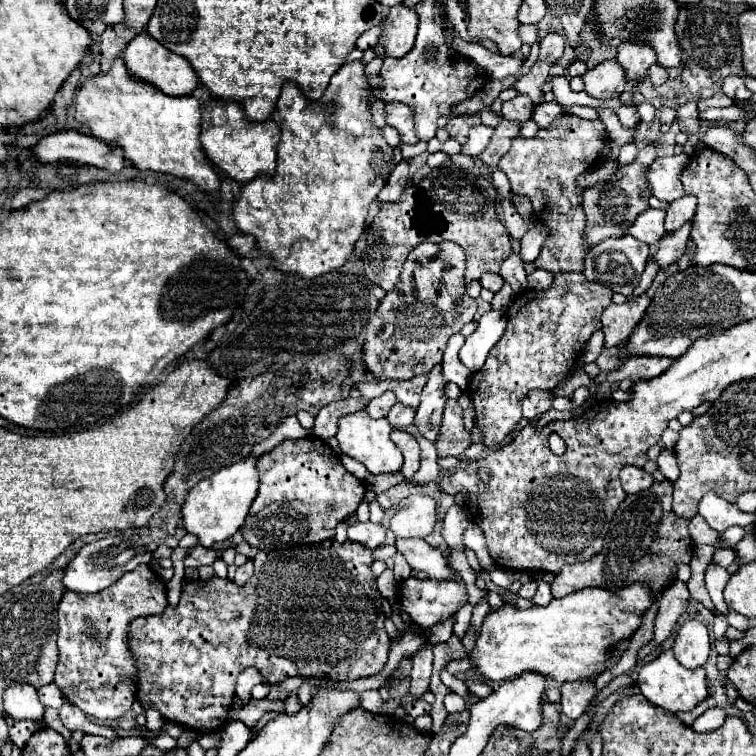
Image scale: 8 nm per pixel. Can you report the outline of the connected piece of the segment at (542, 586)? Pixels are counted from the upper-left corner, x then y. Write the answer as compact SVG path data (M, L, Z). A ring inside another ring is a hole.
M539 580L539 588L537 588L537 594L531 598L531 602L533 604L537 604L537 606L547 606L547 602L551 602L551 586L549 584L545 584L543 580Z

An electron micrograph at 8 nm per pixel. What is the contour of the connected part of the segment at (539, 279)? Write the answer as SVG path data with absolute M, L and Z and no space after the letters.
M535 270L527 278L529 278L529 288L531 290L547 290L553 282L553 274L547 272L547 270Z

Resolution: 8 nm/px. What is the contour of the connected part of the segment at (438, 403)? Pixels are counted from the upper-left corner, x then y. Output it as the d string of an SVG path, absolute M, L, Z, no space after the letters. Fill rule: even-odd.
M435 364L433 370L427 374L427 384L423 388L421 404L419 404L417 414L415 414L413 424L417 426L419 434L431 442L435 442L437 434L439 434L441 414L443 414L443 408L447 402L447 396L445 396L447 382L449 380L445 380L441 364Z

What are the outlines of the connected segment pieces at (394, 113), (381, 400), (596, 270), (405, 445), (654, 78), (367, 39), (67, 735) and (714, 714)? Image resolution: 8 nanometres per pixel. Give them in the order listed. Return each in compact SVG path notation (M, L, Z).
M389 102L385 104L385 122L389 126L393 126L403 142L415 144L419 142L419 138L415 136L415 128L413 128L413 114L409 110L409 106L403 106L401 102Z
M385 392L383 396L373 398L373 400L367 404L367 414L369 414L371 418L385 418L385 416L389 414L389 410L393 408L393 404L395 404L395 402L397 402L395 394Z
M623 236L623 238L609 238L597 246L593 246L587 252L585 260L585 278L591 282L607 284L613 292L619 292L623 296L631 296L633 288L639 284L641 274L645 270L645 264L649 260L649 246L645 242L639 242L637 238Z
M393 430L391 440L399 446L399 450L405 456L405 464L403 464L401 474L405 478L411 478L419 470L419 444L417 444L417 440L409 432L403 432L403 430Z
M653 64L653 66L649 68L649 80L653 82L653 86L665 84L665 82L667 82L667 70L665 70L663 66L659 66L659 64Z
M381 26L377 28L371 28L371 30L367 30L367 32L363 32L361 36L359 36L359 40L357 40L357 48L359 50L369 50L369 48L373 48L375 46L375 42L377 42L377 38L379 38L379 32L381 32Z
M47 708L45 710L45 716L43 716L43 722L45 722L45 726L49 726L49 728L53 728L55 732L59 732L65 740L71 740L71 732L61 724L61 720L59 720L59 714L57 714L57 710L53 710L53 708Z
M713 708L713 710L707 710L705 714L701 714L695 724L693 724L693 730L695 732L711 732L711 730L717 730L727 718L727 712L723 708Z

